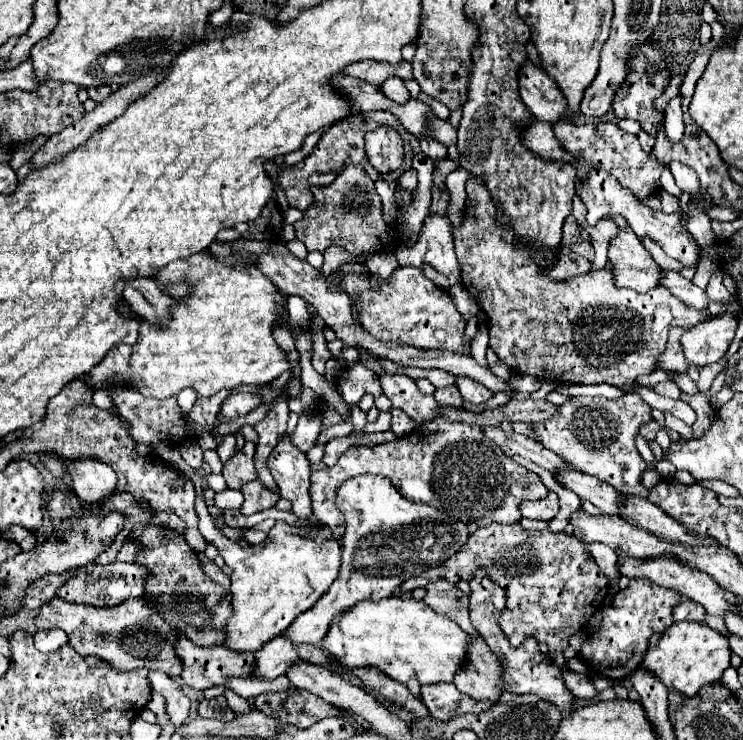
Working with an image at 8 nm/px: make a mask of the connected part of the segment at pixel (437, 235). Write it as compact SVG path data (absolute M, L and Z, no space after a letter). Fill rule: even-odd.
M431 214L419 232L419 240L411 250L399 250L397 260L401 266L431 264L445 274L451 284L461 284L461 268L455 256L451 222L445 214Z

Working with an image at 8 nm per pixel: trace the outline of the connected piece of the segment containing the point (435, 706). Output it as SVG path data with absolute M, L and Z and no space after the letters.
M453 684L422 685L421 702L439 722L449 722L463 714L481 714L491 708L491 702L481 702L473 700L471 696L463 696L463 692L459 692Z

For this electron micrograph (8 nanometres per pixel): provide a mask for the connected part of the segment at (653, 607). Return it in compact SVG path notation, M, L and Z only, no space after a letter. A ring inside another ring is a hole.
M631 578L629 586L617 594L615 608L611 608L609 614L605 614L601 630L591 634L583 642L579 656L585 662L589 662L593 670L601 672L603 676L609 676L611 680L627 678L641 664L651 634L661 632L673 624L671 608L679 600L681 600L679 592L671 592L669 588L653 584L651 580Z

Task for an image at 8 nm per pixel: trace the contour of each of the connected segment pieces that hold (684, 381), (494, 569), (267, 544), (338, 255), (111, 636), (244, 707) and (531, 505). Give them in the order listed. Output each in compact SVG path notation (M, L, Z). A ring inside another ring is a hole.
M673 374L673 382L675 382L683 392L687 392L689 396L691 396L691 394L697 394L697 386L695 386L695 382L689 378L689 374Z
M491 524L487 528L477 528L471 534L471 540L463 544L463 548L451 556L441 566L435 566L427 570L423 576L429 580L447 578L451 582L457 582L461 578L471 580L475 574L475 568L485 566L487 574L501 584L507 590L507 608L499 620L501 630L509 638L511 646L519 646L527 636L535 636L537 642L545 642L549 646L549 656L557 666L565 666L563 648L569 646L569 638L585 628L587 620L595 614L595 610L601 606L601 600L607 592L607 578L599 572L597 564L593 560L585 558L585 544L575 540L571 534L557 534L549 530L541 532L525 532L519 528L519 524Z
M197 498L195 510L199 512L199 532L203 534L205 542L213 544L223 556L225 564L233 570L233 616L227 622L225 642L225 646L231 650L255 652L267 640L285 632L299 614L309 610L327 592L339 574L341 544L331 534L317 538L311 538L309 534L295 534L301 530L301 526L277 520L265 542L245 550L215 528L215 520L209 516L203 498Z
M327 248L323 252L323 256L325 256L325 264L323 266L327 266L327 268L321 268L321 274L323 276L329 276L331 270L339 268L345 262L353 262L355 260L355 256L351 256L349 252L343 252L341 248Z
M59 596L41 606L39 614L33 616L39 630L61 628L69 636L69 646L81 656L99 656L107 660L111 668L119 672L131 670L161 670L169 676L181 674L181 662L171 648L171 638L179 634L177 628L167 624L143 598L131 598L115 608L91 608L83 604L71 604Z
M225 690L225 698L227 698L229 708L231 708L237 716L241 716L241 714L249 714L249 712L253 712L253 710L255 710L255 708L253 708L253 704L249 704L249 700L245 700L245 698L237 696L237 694L235 694L235 692L231 692L231 690Z
M549 492L547 498L535 500L535 502L523 502L519 504L519 512L525 518L535 518L535 520L551 520L559 512L559 500L555 492Z

